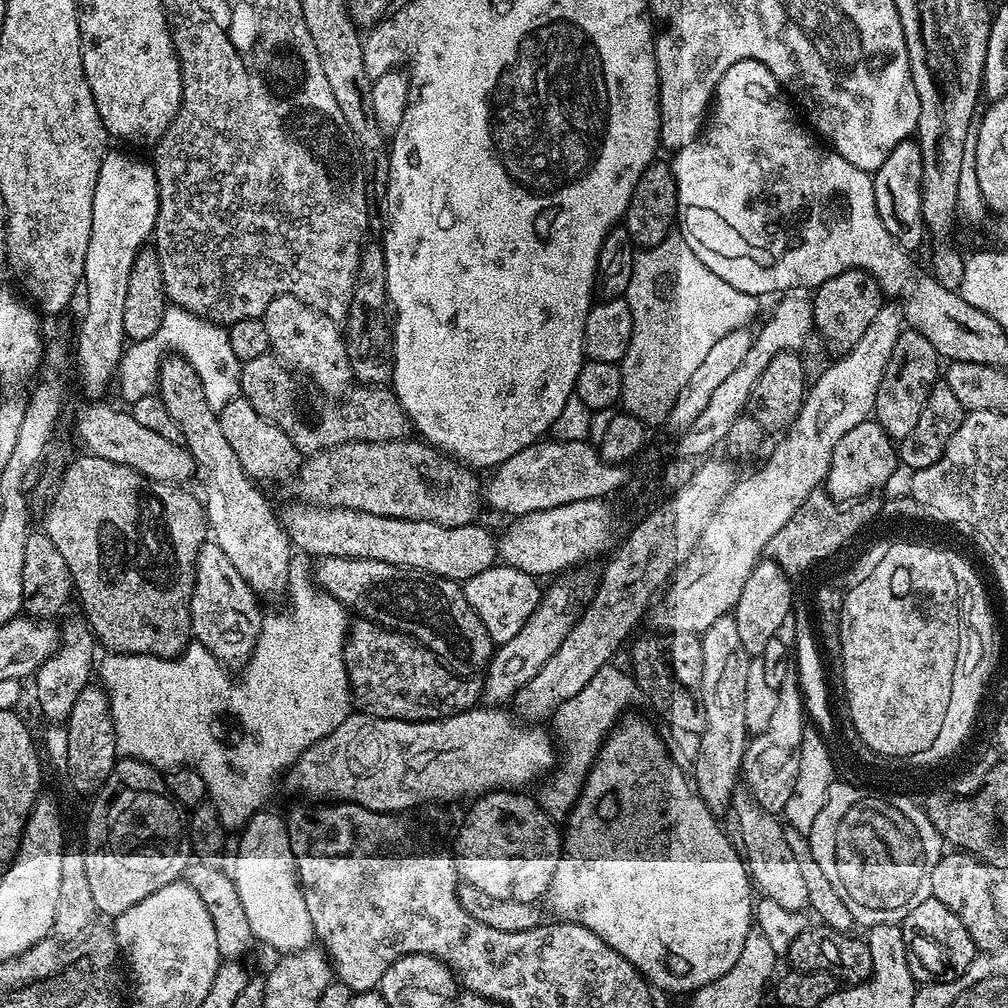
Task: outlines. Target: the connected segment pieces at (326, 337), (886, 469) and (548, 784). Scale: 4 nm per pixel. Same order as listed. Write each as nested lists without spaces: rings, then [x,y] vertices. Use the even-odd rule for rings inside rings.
[[[293,296],[274,298],[270,306],[266,306],[262,319],[270,334],[272,352],[301,377],[309,376],[328,395],[325,397],[339,397],[353,383],[348,345],[337,321],[323,316],[321,312],[306,306],[306,302]]]
[[[874,418],[858,422],[854,430],[848,431],[834,446],[834,454],[830,458],[830,470],[824,479],[823,487],[838,502],[844,500],[863,501],[871,497],[898,469],[897,445],[882,430],[882,426]]]
[[[605,666],[598,670],[598,674],[594,674],[594,678],[590,678],[590,682],[586,682],[586,686],[582,686],[582,690],[574,694],[574,698],[562,702],[562,706],[555,710],[554,740],[559,748],[558,763],[548,778],[552,780],[545,779],[539,785],[541,788],[540,796],[538,795],[540,808],[551,820],[567,821],[569,812],[576,805],[576,799],[584,789],[584,779],[592,769],[596,755],[600,753],[601,744],[608,733],[617,727],[618,721],[625,715],[623,712],[635,702],[636,696],[638,700],[635,679],[625,669],[624,673],[622,669],[612,667]]]

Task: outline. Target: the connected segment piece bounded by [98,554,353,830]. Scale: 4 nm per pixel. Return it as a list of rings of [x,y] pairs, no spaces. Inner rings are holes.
[[[293,555],[288,562],[289,585],[286,589],[292,609],[288,616],[265,615],[261,619],[256,649],[246,665],[248,680],[241,684],[232,680],[233,673],[218,663],[214,654],[199,642],[189,643],[180,655],[170,660],[160,656],[108,654],[98,664],[98,680],[108,691],[112,707],[117,753],[161,770],[181,766],[196,768],[208,787],[207,799],[218,810],[218,818],[225,830],[243,829],[248,819],[267,805],[264,803],[272,792],[276,775],[287,773],[310,745],[338,730],[353,711],[344,661],[344,641],[350,616],[344,605],[313,583],[309,572],[309,557]]]

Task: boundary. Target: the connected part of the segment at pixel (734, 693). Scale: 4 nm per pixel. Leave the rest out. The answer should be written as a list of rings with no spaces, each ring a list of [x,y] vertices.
[[[735,615],[718,618],[700,636],[702,658],[700,659],[700,690],[698,699],[702,709],[702,731],[699,733],[700,745],[696,748],[696,765],[690,768],[690,776],[702,802],[717,818],[723,817],[732,806],[732,795],[738,790],[738,783],[744,766],[744,752],[748,749],[748,684],[752,680],[750,666],[753,657],[746,654],[738,635]]]

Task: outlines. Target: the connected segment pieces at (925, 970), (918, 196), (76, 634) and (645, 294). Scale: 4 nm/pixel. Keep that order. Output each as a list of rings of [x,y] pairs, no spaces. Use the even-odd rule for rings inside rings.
[[[927,900],[906,914],[903,925],[908,974],[921,985],[941,984],[959,978],[976,961],[977,950],[966,926],[962,926],[954,910],[946,910],[942,902]]]
[[[909,138],[898,142],[894,150],[890,150],[890,158],[882,162],[882,166],[872,176],[874,186],[874,202],[878,206],[878,218],[882,218],[882,226],[890,230],[890,234],[898,243],[909,250],[915,250],[926,240],[926,229],[922,218],[922,150],[915,139]]]
[[[76,614],[65,622],[64,628],[59,629],[58,643],[56,648],[50,654],[50,658],[46,658],[46,662],[42,667],[37,668],[34,673],[34,687],[36,690],[36,697],[42,706],[45,717],[52,722],[67,721],[70,710],[74,706],[74,702],[78,702],[78,694],[82,694],[82,690],[90,683],[94,676],[94,660],[92,664],[92,655],[98,649],[97,641],[94,639],[92,630],[88,626],[88,621],[84,619],[83,615]]]
[[[669,234],[653,248],[640,248],[633,255],[632,261],[634,270],[630,274],[626,299],[634,318],[634,330],[630,346],[620,364],[620,400],[623,411],[637,416],[649,426],[655,426],[659,420],[660,423],[667,421],[668,411],[674,406],[682,386],[686,386],[690,374],[694,374],[694,369],[706,359],[706,353],[712,349],[714,342],[718,342],[718,338],[726,338],[726,334],[734,330],[748,328],[761,301],[750,294],[742,294],[742,290],[734,290],[730,282],[722,282],[722,278],[718,278],[714,270],[702,266],[698,254],[694,254],[694,250],[686,246],[686,238],[679,234]]]

